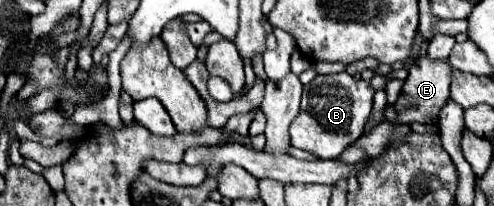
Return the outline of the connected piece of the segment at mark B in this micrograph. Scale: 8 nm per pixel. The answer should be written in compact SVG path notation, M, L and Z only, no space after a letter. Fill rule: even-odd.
M348 72L316 76L302 92L302 110L290 124L290 144L314 154L320 160L338 158L344 148L356 142L370 118L374 88L368 80L354 80Z

